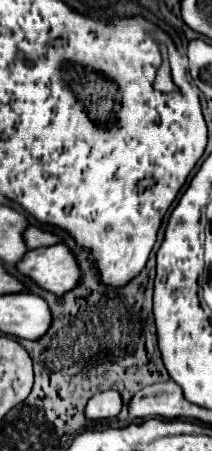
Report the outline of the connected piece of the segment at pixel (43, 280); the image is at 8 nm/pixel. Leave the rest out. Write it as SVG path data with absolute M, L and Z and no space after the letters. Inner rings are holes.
M64 244L28 250L16 264L16 270L56 296L72 290L80 280L78 264Z

